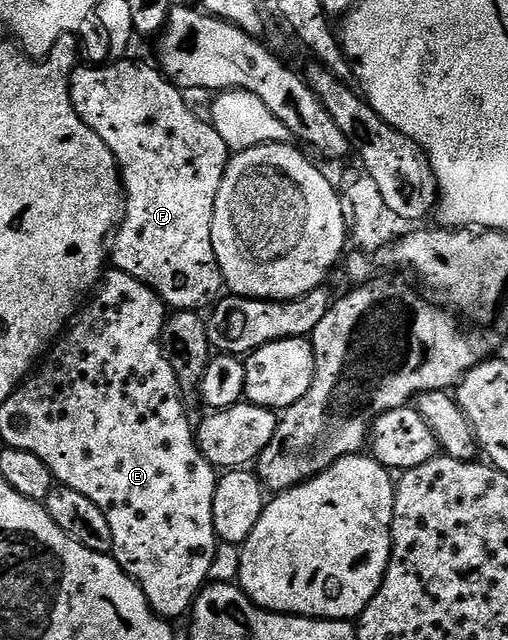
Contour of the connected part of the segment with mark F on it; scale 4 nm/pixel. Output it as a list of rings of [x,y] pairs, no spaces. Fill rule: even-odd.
[[[120,60],[112,62],[110,65],[80,65],[72,74],[70,81],[71,102],[75,106],[77,116],[81,116],[81,120],[85,120],[85,124],[89,128],[93,128],[93,132],[97,132],[97,136],[101,136],[101,140],[105,140],[105,144],[109,144],[113,156],[119,161],[119,176],[123,179],[123,193],[125,195],[123,220],[119,223],[113,235],[113,241],[110,243],[109,258],[114,269],[125,272],[150,286],[172,311],[199,312],[203,310],[202,306],[206,302],[208,304],[214,303],[225,290],[223,273],[217,264],[217,256],[213,252],[213,208],[217,204],[217,192],[221,188],[221,180],[227,171],[229,151],[225,140],[221,140],[221,136],[215,131],[210,121],[206,117],[198,118],[191,111],[190,104],[183,99],[186,98],[184,91],[173,85],[154,65],[151,65],[152,67],[138,66],[137,63],[129,61]]]

